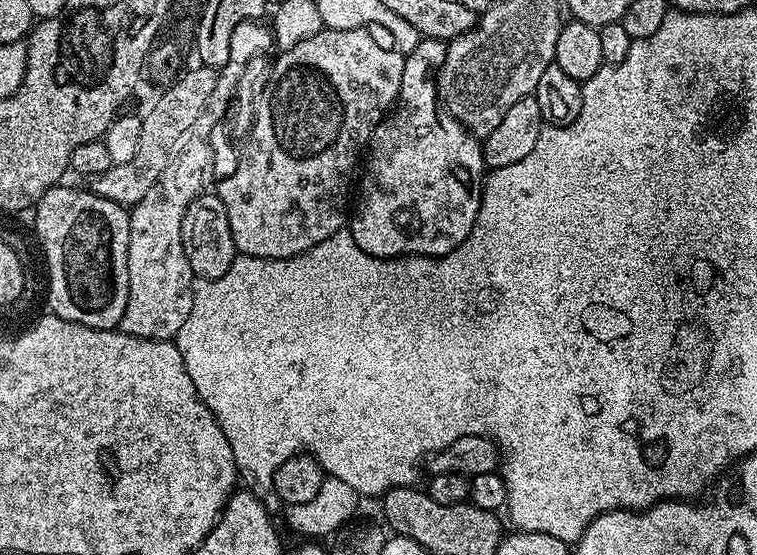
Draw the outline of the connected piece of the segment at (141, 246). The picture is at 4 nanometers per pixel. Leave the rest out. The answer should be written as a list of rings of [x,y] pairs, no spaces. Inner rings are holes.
[[[263,19],[247,20],[234,26],[234,35],[230,38],[230,62],[219,69],[210,102],[206,102],[206,110],[202,110],[202,114],[198,114],[195,122],[182,133],[182,138],[178,138],[176,151],[162,178],[150,186],[142,202],[131,205],[128,251],[130,290],[126,310],[118,325],[119,331],[147,340],[172,340],[178,330],[184,328],[192,305],[194,277],[190,262],[186,262],[186,250],[182,250],[182,218],[186,214],[186,206],[190,206],[190,202],[205,191],[204,183],[212,172],[212,131],[219,124],[221,127],[228,115],[228,104],[235,94],[243,68],[250,58],[271,53],[273,48],[271,27]]]

